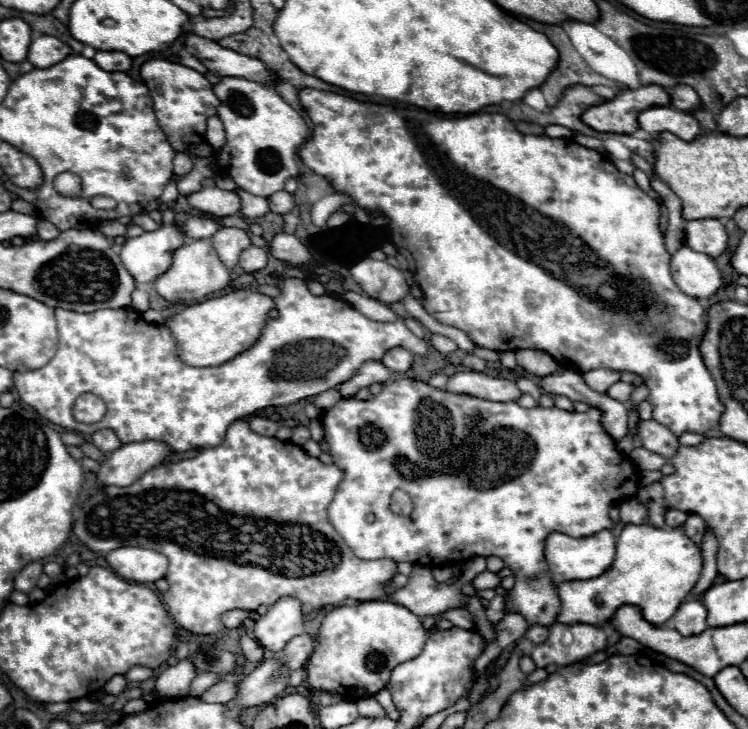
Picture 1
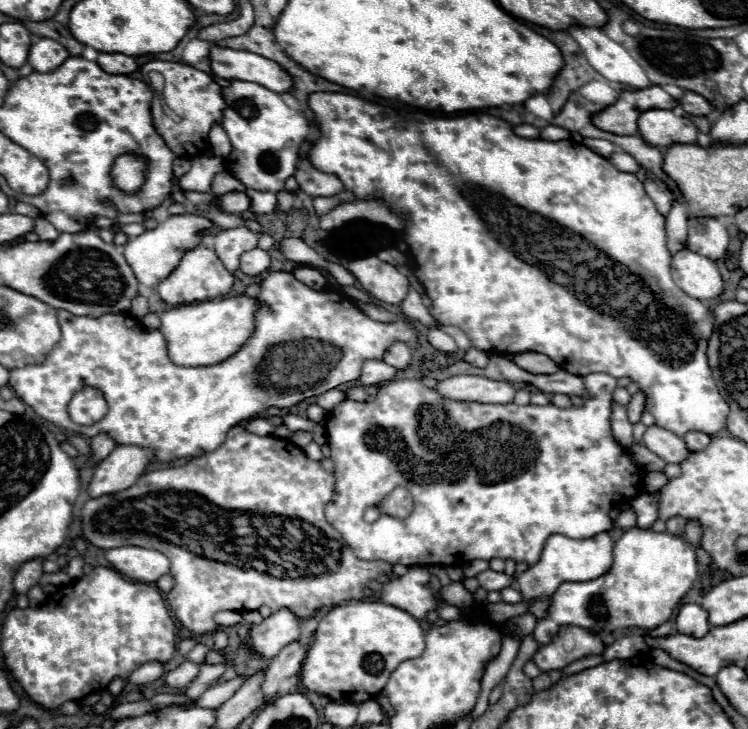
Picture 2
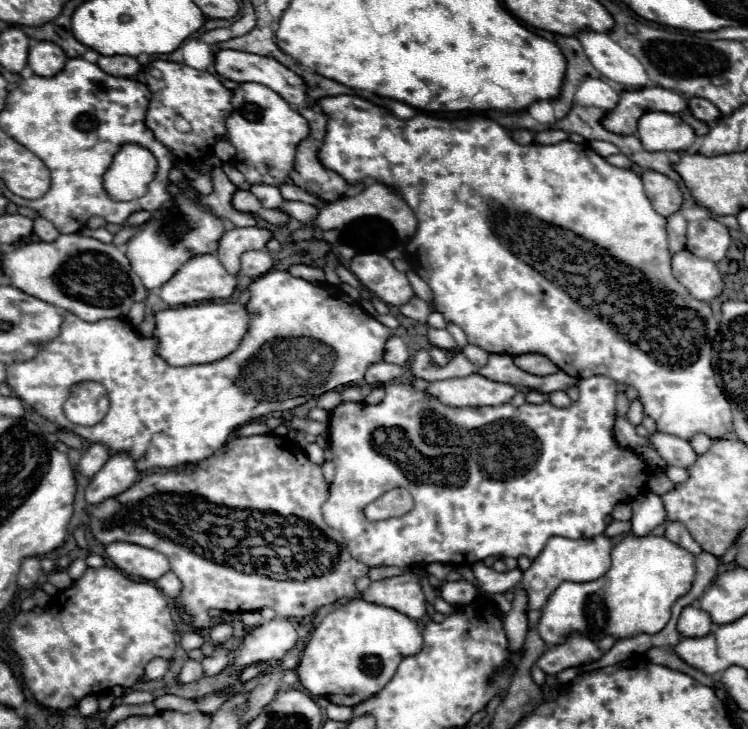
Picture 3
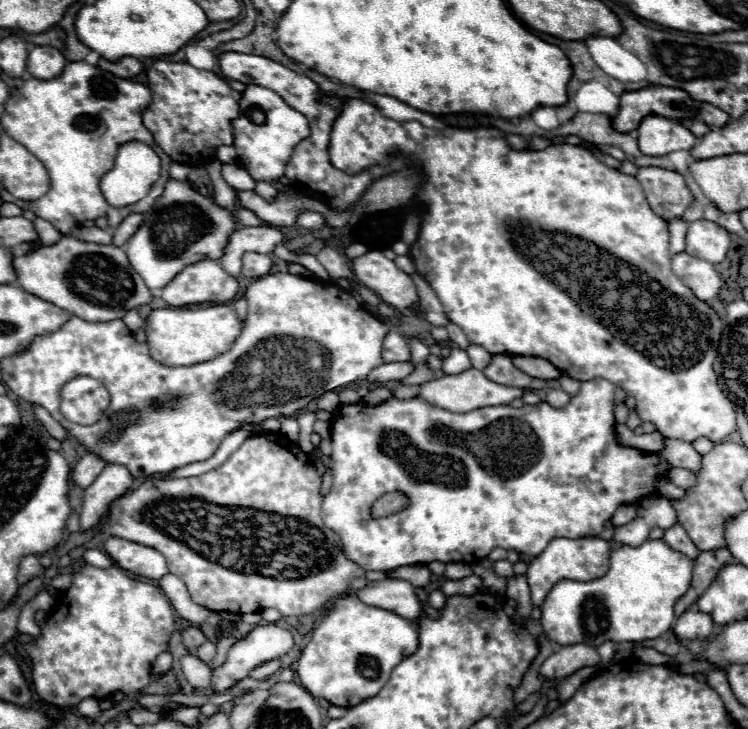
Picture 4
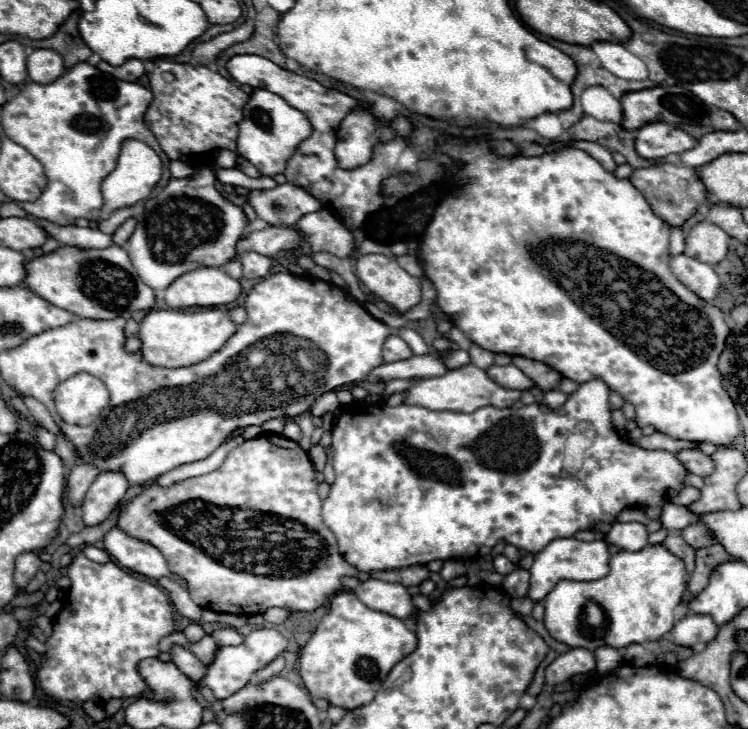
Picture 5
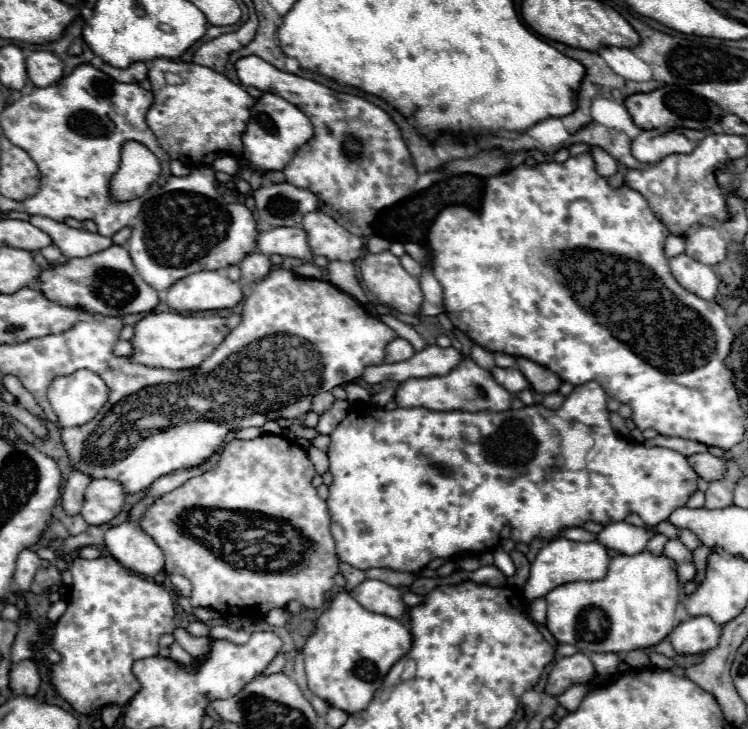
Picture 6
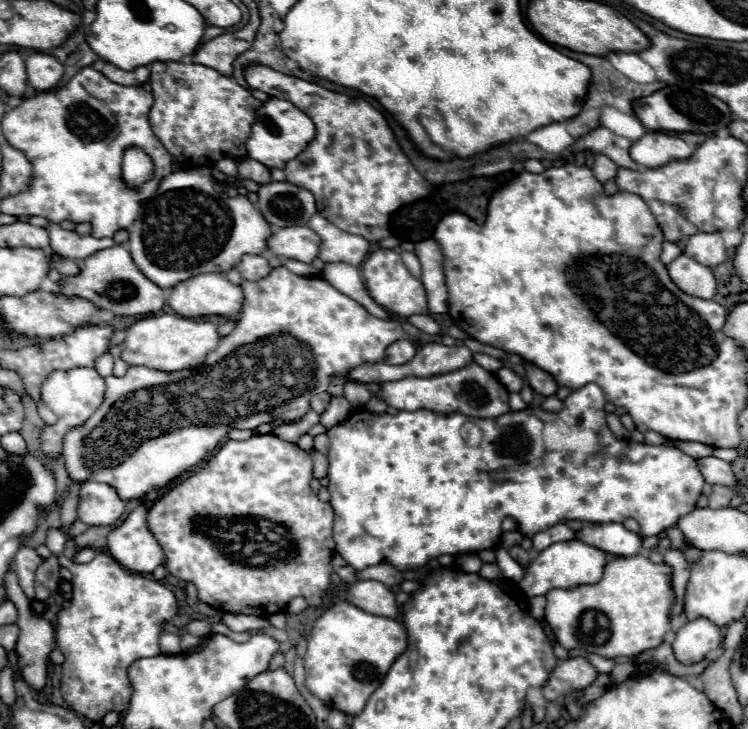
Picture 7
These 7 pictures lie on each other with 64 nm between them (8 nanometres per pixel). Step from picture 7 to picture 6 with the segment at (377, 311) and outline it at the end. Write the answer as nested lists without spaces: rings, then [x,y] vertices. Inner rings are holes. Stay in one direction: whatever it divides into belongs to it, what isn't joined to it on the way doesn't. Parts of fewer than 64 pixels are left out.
[[[330,262],[326,266],[326,276],[324,276],[328,282],[332,282],[338,290],[342,290],[344,294],[356,298],[360,304],[368,306],[368,296],[366,292],[362,290],[360,282],[358,282],[358,276],[356,276],[356,268],[352,262]],[[378,314],[378,318],[382,320],[382,322],[386,322],[390,328],[394,328],[396,332],[398,332],[398,336],[400,338],[406,338],[412,346],[414,346],[414,350],[420,350],[420,348],[424,348],[426,344],[424,344],[424,340],[418,336],[418,332],[412,328],[412,326],[408,326],[408,324],[404,324],[404,322],[400,322],[398,318],[394,318],[394,316],[390,316],[390,314]]]

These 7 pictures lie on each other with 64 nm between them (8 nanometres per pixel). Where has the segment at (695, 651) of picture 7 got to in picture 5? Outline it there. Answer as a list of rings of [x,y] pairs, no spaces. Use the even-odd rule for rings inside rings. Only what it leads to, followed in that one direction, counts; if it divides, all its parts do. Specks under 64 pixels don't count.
[[[688,614],[672,628],[672,640],[678,646],[692,648],[696,644],[708,644],[716,638],[718,626],[706,614]]]

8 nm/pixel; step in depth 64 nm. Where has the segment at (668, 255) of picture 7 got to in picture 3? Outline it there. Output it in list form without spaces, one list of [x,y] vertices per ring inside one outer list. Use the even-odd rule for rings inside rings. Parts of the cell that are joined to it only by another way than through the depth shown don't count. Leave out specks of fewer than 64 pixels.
[[[680,212],[668,216],[668,240],[670,240],[670,252],[672,254],[684,250],[684,246],[686,246],[686,226],[688,226],[688,222]]]

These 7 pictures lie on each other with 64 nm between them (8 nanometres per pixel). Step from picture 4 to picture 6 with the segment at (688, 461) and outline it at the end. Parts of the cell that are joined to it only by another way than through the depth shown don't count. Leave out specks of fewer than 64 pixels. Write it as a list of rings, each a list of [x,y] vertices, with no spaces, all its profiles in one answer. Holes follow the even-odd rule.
[[[694,454],[688,458],[692,468],[698,472],[700,478],[704,478],[706,482],[714,482],[714,480],[722,480],[726,474],[726,462],[722,458],[716,458],[712,454]]]

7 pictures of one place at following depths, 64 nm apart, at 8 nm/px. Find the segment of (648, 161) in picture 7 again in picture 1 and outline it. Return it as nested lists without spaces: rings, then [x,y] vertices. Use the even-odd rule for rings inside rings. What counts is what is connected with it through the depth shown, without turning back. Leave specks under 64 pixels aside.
[[[672,106],[648,108],[638,116],[638,122],[640,128],[646,130],[654,140],[658,140],[662,132],[672,132],[686,142],[696,140],[700,134],[700,126],[696,118],[688,112],[676,112]]]

